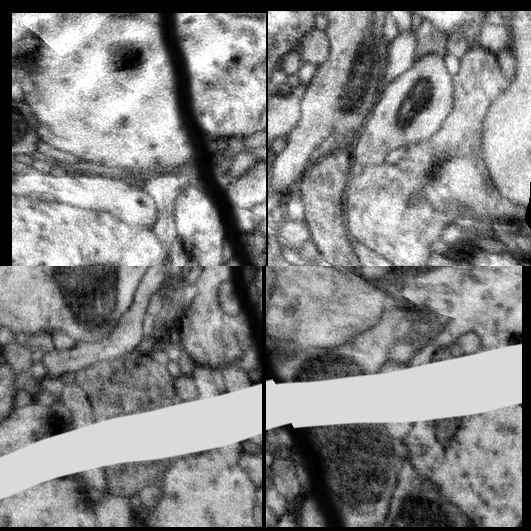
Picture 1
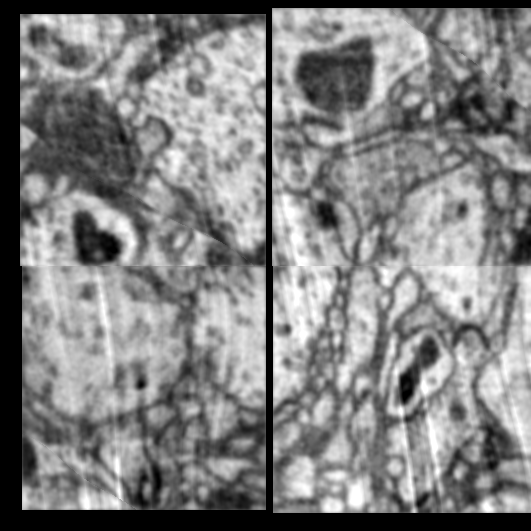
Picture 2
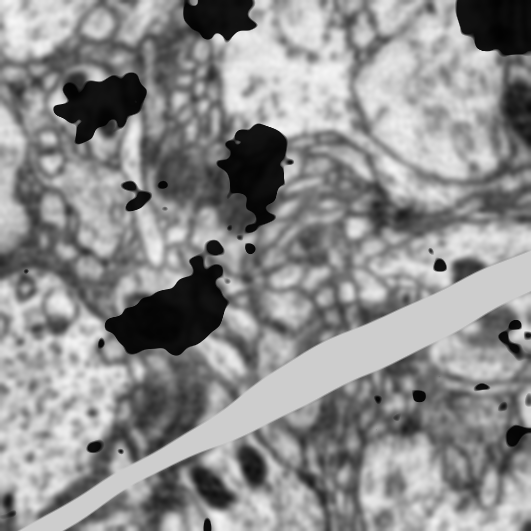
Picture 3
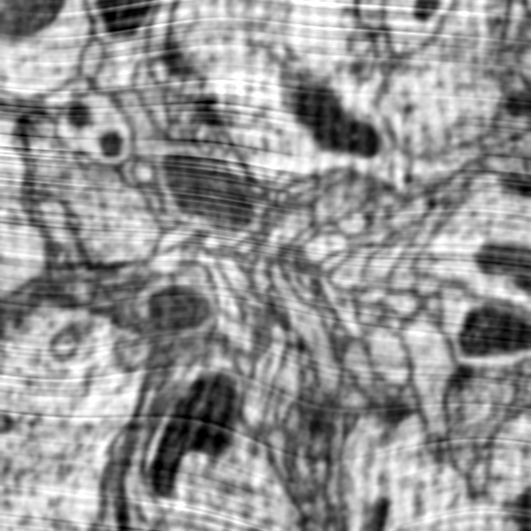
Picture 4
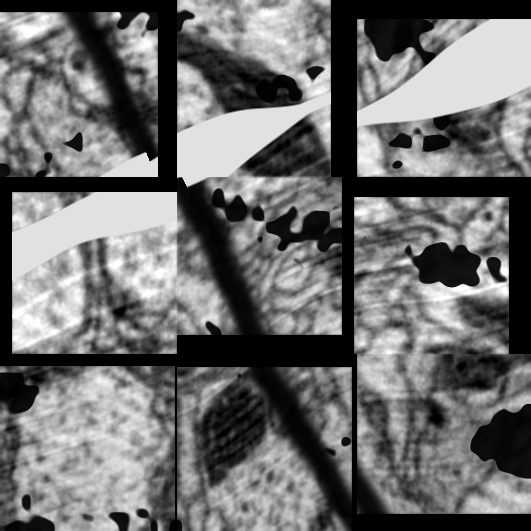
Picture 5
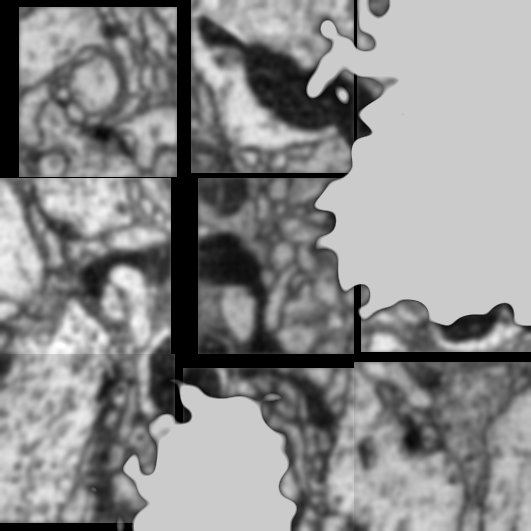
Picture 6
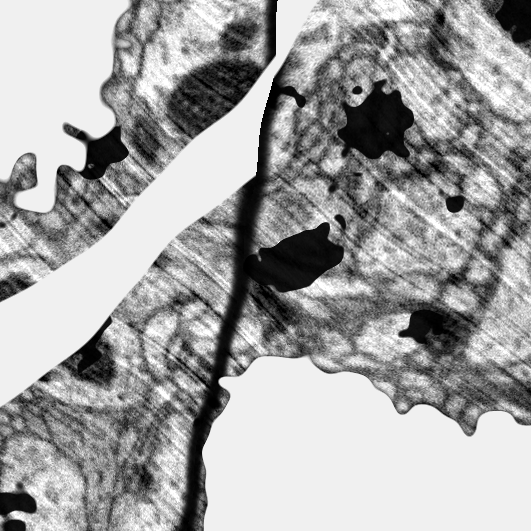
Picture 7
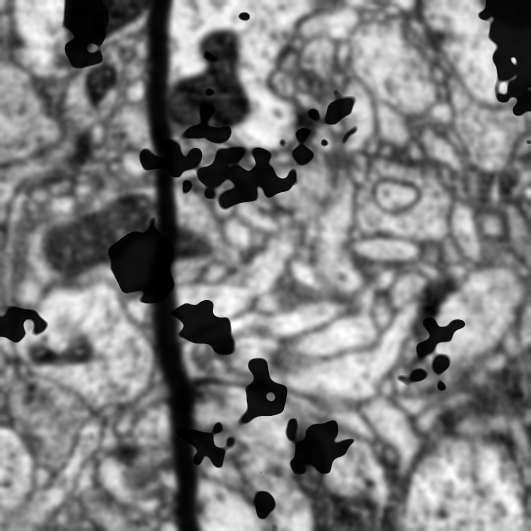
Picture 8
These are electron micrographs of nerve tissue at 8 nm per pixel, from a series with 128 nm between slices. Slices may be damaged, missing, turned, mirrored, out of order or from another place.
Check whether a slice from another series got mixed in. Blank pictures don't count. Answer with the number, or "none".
none

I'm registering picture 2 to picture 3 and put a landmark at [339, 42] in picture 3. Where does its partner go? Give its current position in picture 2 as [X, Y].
[199, 282]

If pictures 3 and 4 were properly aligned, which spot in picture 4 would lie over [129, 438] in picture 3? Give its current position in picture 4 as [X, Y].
[118, 462]

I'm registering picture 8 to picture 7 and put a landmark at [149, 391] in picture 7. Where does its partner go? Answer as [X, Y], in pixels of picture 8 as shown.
[132, 371]

